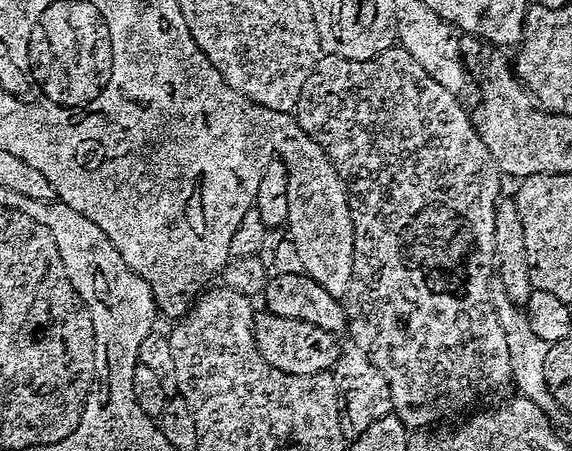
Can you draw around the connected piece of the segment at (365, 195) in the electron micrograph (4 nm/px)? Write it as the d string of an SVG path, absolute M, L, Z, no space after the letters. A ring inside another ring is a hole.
M390 46L369 60L321 55L310 78L306 78L306 86L302 86L302 94L294 109L295 118L304 133L327 151L329 162L346 185L348 210L352 217L352 277L346 297L347 335L352 335L355 351L365 352L370 362L386 374L386 382L390 382L393 413L409 430L428 430L439 425L436 423L447 416L467 413L467 408L480 398L512 384L510 349L506 347L506 334L502 334L502 322L498 322L492 301L496 267L494 216L502 196L502 173L490 150L486 150L486 142L482 142L478 130L472 125L469 109L464 109L460 103L461 97L450 94L446 86L434 82L434 78L422 70L422 65L405 48Z

